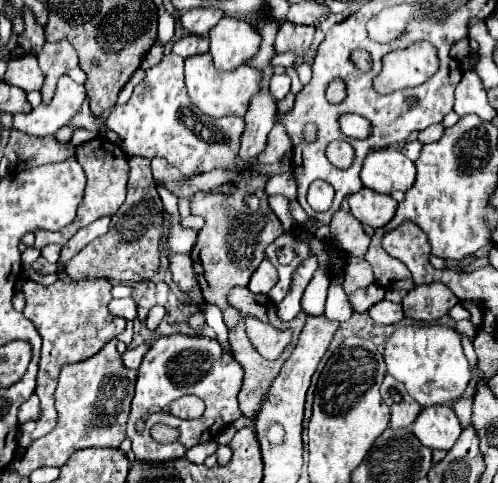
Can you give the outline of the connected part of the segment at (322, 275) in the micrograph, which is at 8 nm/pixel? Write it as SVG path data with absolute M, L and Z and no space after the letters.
M301 236L300 242L309 242L312 252L317 255L318 259L317 271L315 271L301 298L301 308L307 315L319 316L324 314L330 283L330 275L327 271L329 256L325 244L316 237L311 236L308 239Z

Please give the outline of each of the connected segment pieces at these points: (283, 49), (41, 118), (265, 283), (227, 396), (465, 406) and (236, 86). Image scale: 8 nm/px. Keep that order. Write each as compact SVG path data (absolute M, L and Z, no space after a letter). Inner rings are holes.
M287 21L277 31L275 53L293 53L297 59L301 59L311 49L313 37L315 37L315 27L295 25L295 23Z
M63 75L57 81L53 99L47 105L35 107L27 115L23 113L15 115L13 127L17 127L27 135L37 135L37 137L55 135L63 125L67 125L81 111L85 99L87 99L85 87L71 81L67 75Z
M265 259L253 273L249 281L249 289L255 293L269 293L275 283L277 283L277 269L269 259Z
M173 333L173 335L167 335L167 337L159 337L159 339L151 345L151 349L147 351L147 355L143 357L143 363L141 363L141 367L139 367L135 397L133 397L133 401L131 401L131 415L129 415L129 421L127 421L127 437L133 441L133 453L135 453L135 457L141 459L141 461L167 461L167 459L177 459L177 457L183 457L189 447L193 447L193 445L197 445L197 443L203 443L203 441L207 441L207 439L213 439L223 427L231 425L233 421L237 421L237 419L241 417L241 411L239 411L239 405L237 405L237 395L239 395L239 389L241 389L241 383L243 383L243 367L235 361L235 357L233 357L231 353L225 353L223 345L221 345L217 339L211 339L211 337L205 337L205 335L183 335L183 333ZM183 395L197 395L199 399L203 399L203 403L205 403L205 413L201 415L201 419L189 419L189 421L185 421L185 419L179 419L179 417L175 417L175 415L171 415L171 413L167 413L167 411L157 411L157 413L147 415L147 413L151 411L151 407L169 407L175 399L179 399L179 397L183 397ZM143 415L147 415L147 419L145 419L145 429L143 429L143 431L137 431L137 429L135 429L135 423L137 423ZM155 423L165 423L165 425L169 425L169 427L177 427L177 429L181 431L181 437L179 437L175 443L171 443L171 445L163 445L163 443L153 441L149 429L151 429Z
M465 399L465 401L457 403L455 405L455 413L457 413L459 421L461 421L461 427L467 429L469 423L471 423L471 399Z
M209 53L193 55L185 59L185 85L187 85L189 97L193 105L197 105L209 117L227 117L227 115L243 117L249 109L251 99L261 89L259 87L261 79L263 79L263 73L249 65L241 65L241 69L235 69L233 73L221 73L219 69L215 69Z

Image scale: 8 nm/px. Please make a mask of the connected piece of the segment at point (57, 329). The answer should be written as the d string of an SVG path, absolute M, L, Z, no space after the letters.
M23 277L21 293L25 295L25 317L35 325L43 339L41 361L37 373L37 389L35 393L41 399L41 413L37 419L31 419L19 427L19 445L29 447L35 439L49 433L57 421L57 413L53 409L53 391L57 387L57 377L63 365L77 363L93 357L109 339L117 337L125 331L123 317L111 317L107 305L111 301L113 285L107 279L87 279L87 281L55 281L53 285L41 285L33 279Z

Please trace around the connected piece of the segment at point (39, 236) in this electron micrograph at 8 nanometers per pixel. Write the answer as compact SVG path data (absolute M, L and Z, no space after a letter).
M103 137L87 141L87 143L77 147L77 161L81 163L81 167L85 169L85 175L87 175L87 193L83 197L83 203L79 205L77 217L75 217L73 225L67 225L61 231L37 229L35 231L35 249L43 249L45 245L51 245L51 243L65 245L69 241L69 237L73 237L81 227L87 227L89 223L93 223L101 215L113 215L121 207L121 203L125 201L125 193L127 193L127 155L115 143L111 143Z

